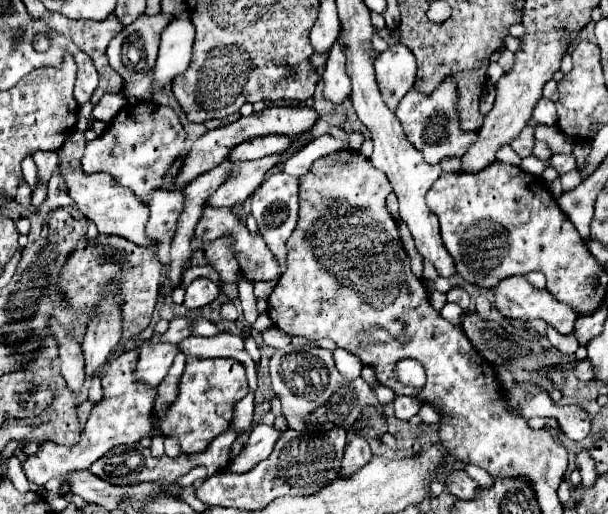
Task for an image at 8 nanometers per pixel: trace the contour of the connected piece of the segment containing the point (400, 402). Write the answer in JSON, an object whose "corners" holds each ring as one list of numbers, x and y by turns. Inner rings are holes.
{"corners":[[397,396,396,402,394,402,396,417,400,420,410,420,412,416,418,414,422,404,424,404,424,400,417,396]]}

